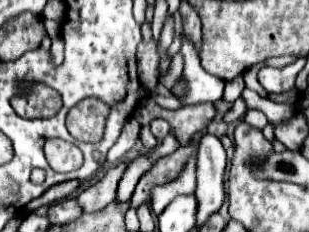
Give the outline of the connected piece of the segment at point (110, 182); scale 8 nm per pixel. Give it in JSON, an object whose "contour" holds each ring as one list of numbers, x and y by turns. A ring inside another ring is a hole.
{"contour":[[127,161,117,163,115,167,109,169,109,173,107,173,103,179,99,179,95,185,91,185,89,189,85,189,85,191,77,197,79,203,81,203,81,207,83,207,87,213,99,211,99,209,103,209,103,207,107,207,109,203,115,201,117,183,119,183,119,179,123,177,127,165,129,165]]}

